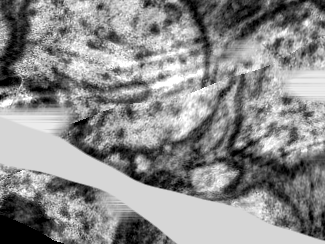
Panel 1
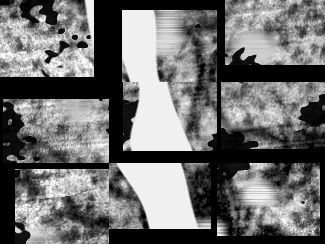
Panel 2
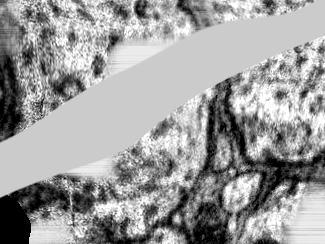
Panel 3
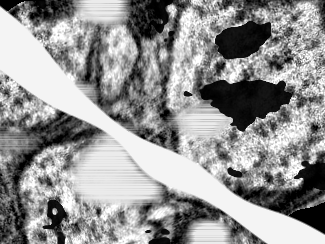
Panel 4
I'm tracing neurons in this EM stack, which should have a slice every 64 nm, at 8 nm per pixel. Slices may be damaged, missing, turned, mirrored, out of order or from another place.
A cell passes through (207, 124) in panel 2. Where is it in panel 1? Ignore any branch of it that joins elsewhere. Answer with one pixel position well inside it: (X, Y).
(208, 141)

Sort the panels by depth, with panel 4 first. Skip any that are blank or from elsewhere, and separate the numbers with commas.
4, 3, 2, 1

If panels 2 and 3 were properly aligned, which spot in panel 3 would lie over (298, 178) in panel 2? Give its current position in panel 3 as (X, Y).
(285, 194)

